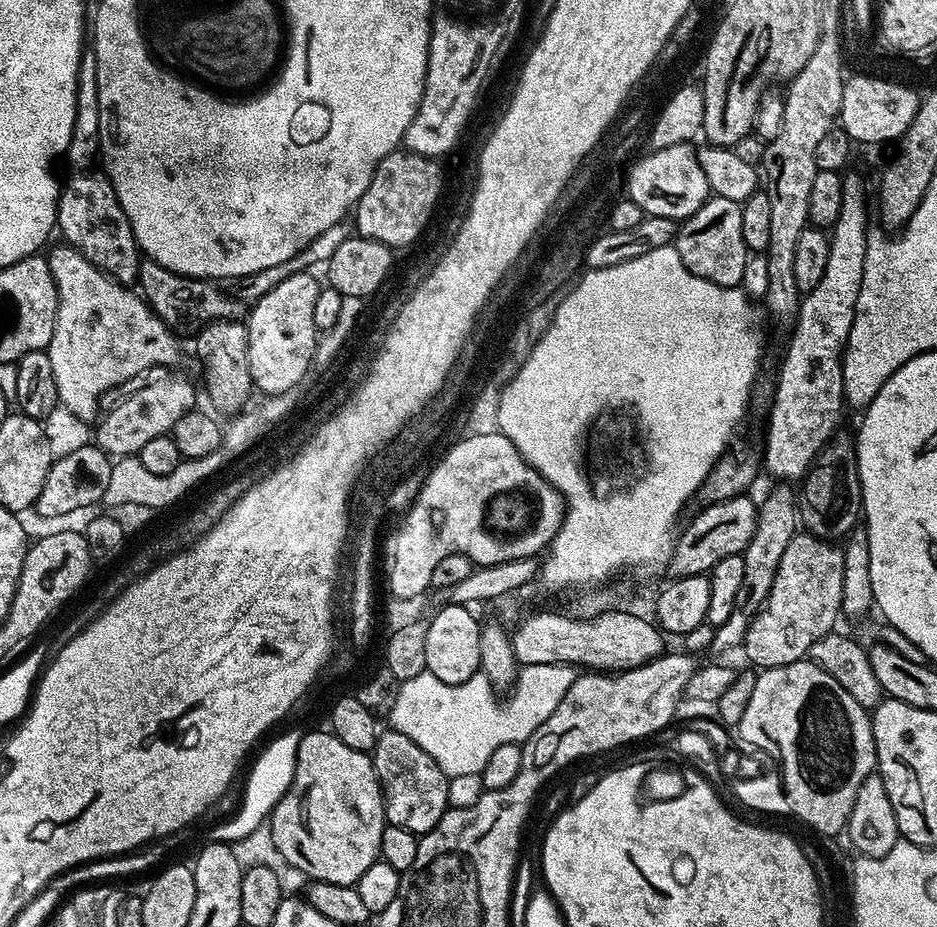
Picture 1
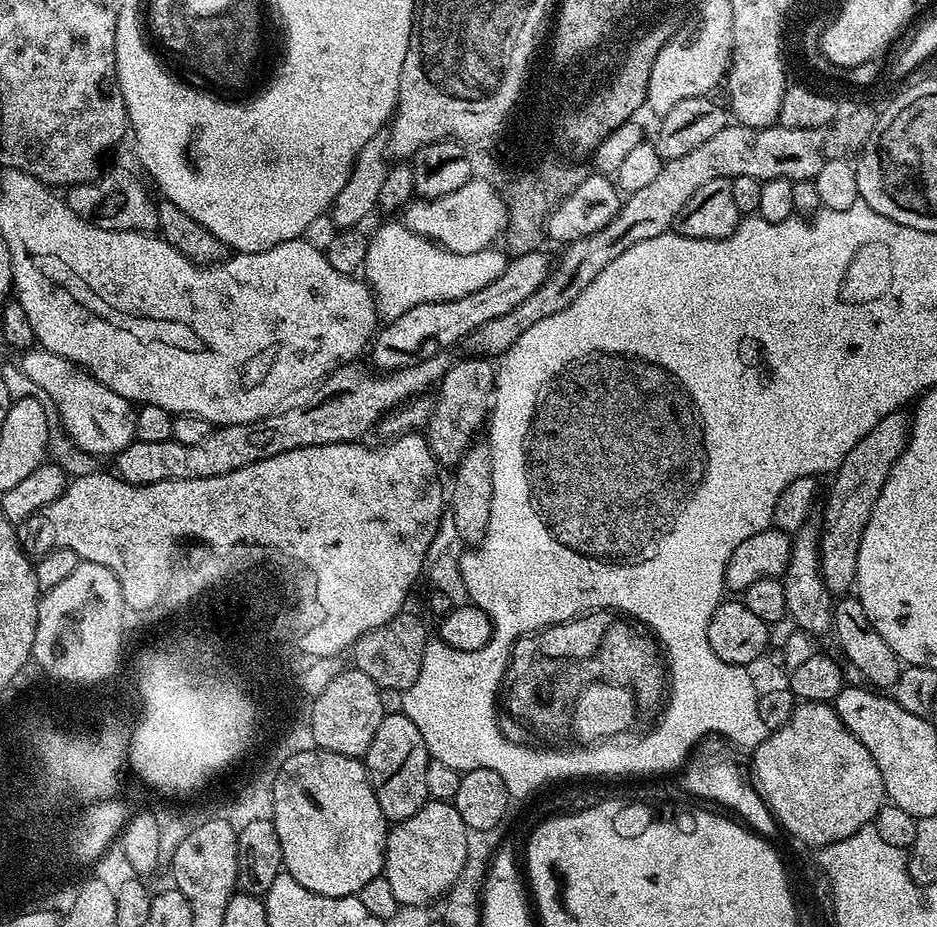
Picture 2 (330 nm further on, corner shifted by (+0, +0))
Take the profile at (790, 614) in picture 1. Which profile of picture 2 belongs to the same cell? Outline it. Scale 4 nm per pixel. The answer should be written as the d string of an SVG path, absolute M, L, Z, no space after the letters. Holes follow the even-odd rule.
M907 411L891 412L842 458L839 468L836 469L831 477L832 485L828 488L828 497L823 497L822 508L824 504L824 516L820 520L820 569L822 578L826 582L828 591L833 594L848 594L853 591L856 583L856 571L858 570L858 546L862 542L862 534L866 530L866 522L870 522L870 514L874 514L874 502L878 502L878 494L882 494L882 486L898 460L904 447L908 445L910 435L910 416Z

